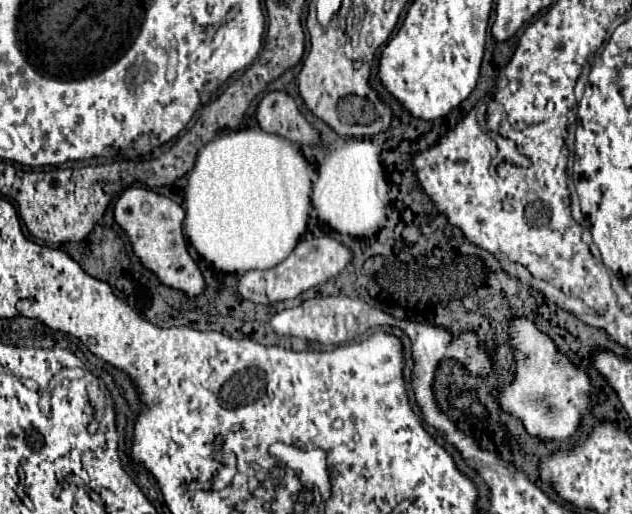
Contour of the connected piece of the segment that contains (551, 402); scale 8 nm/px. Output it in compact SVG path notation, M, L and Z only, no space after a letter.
M515 319L509 323L509 331L515 343L515 379L505 391L499 391L501 405L523 419L531 435L541 439L567 439L577 431L579 421L591 405L589 375L561 355L555 343L537 331L533 321Z

